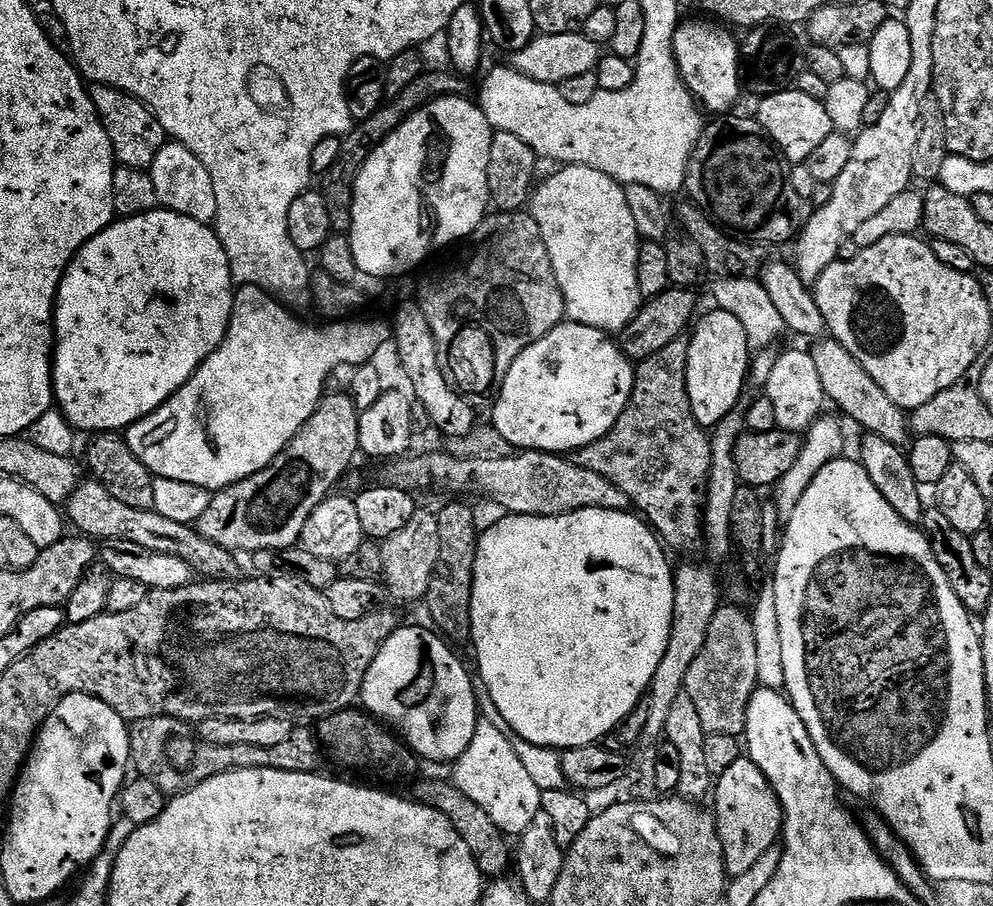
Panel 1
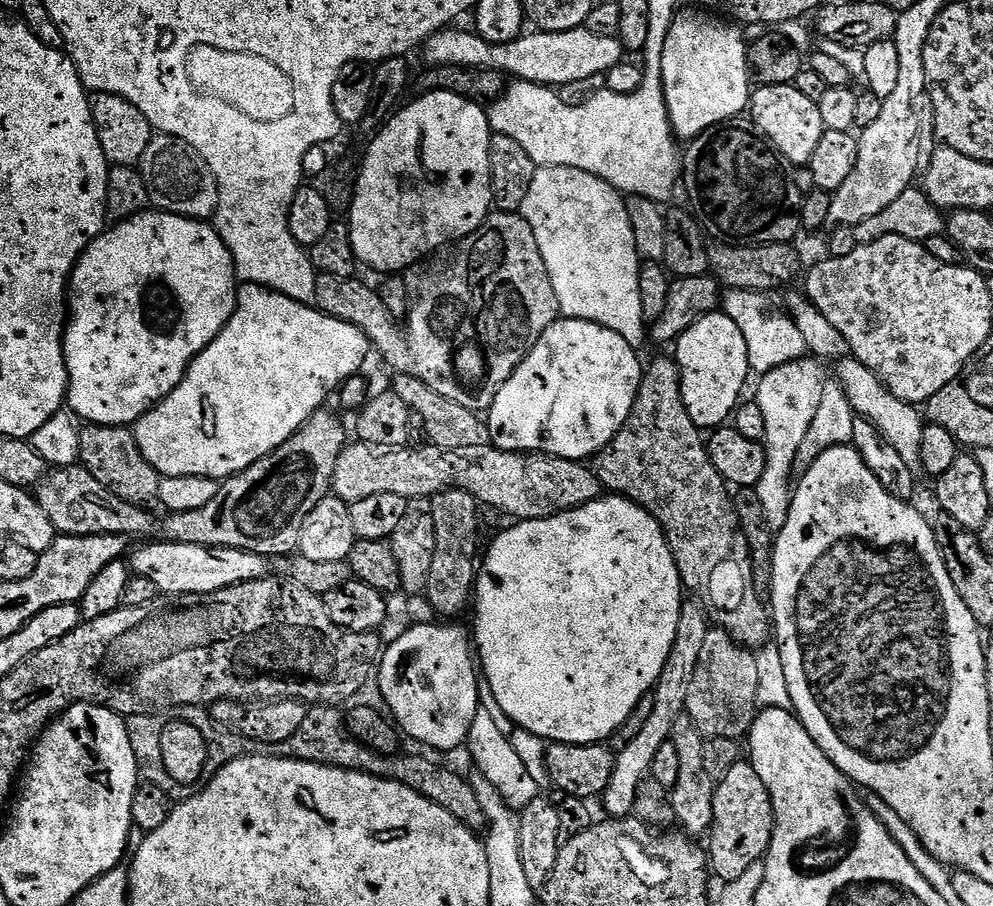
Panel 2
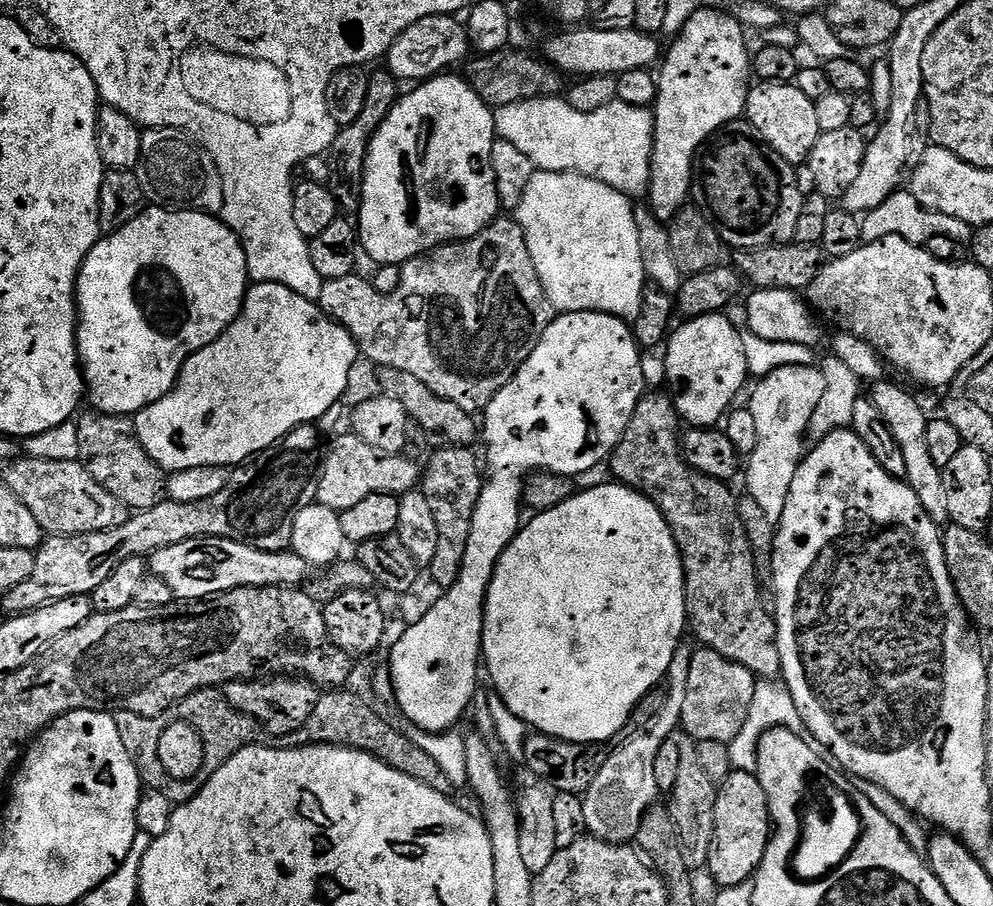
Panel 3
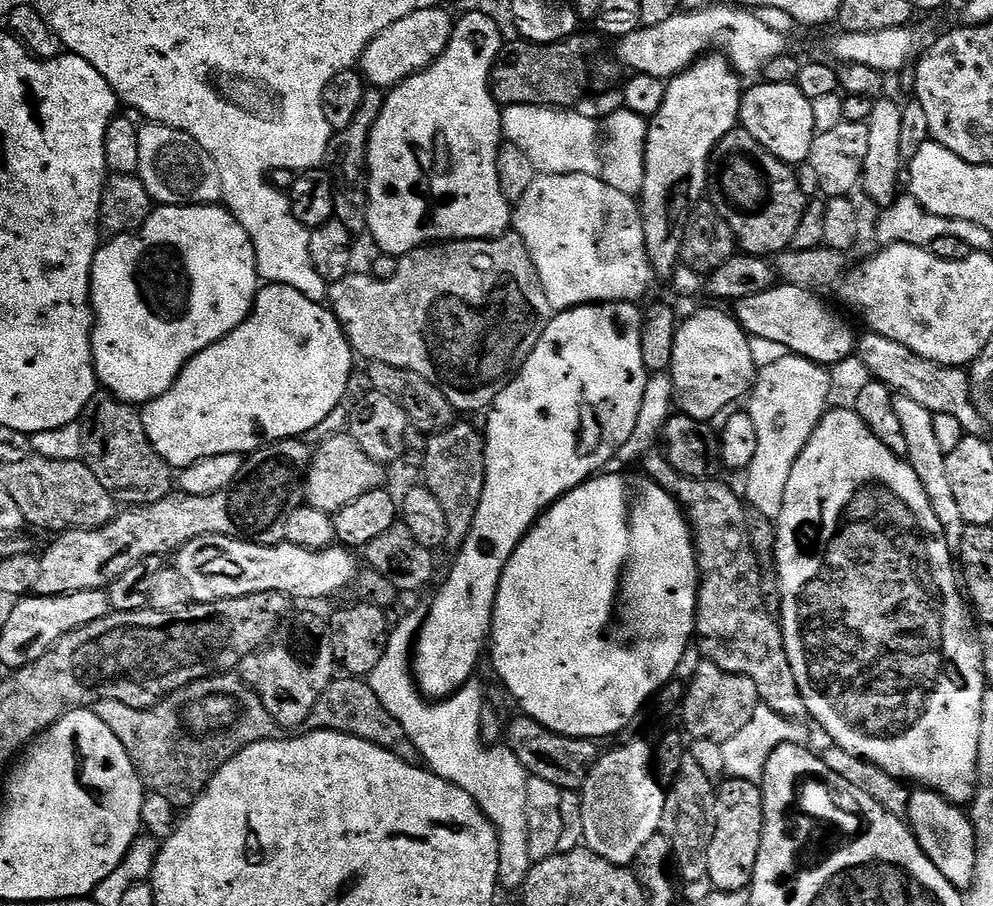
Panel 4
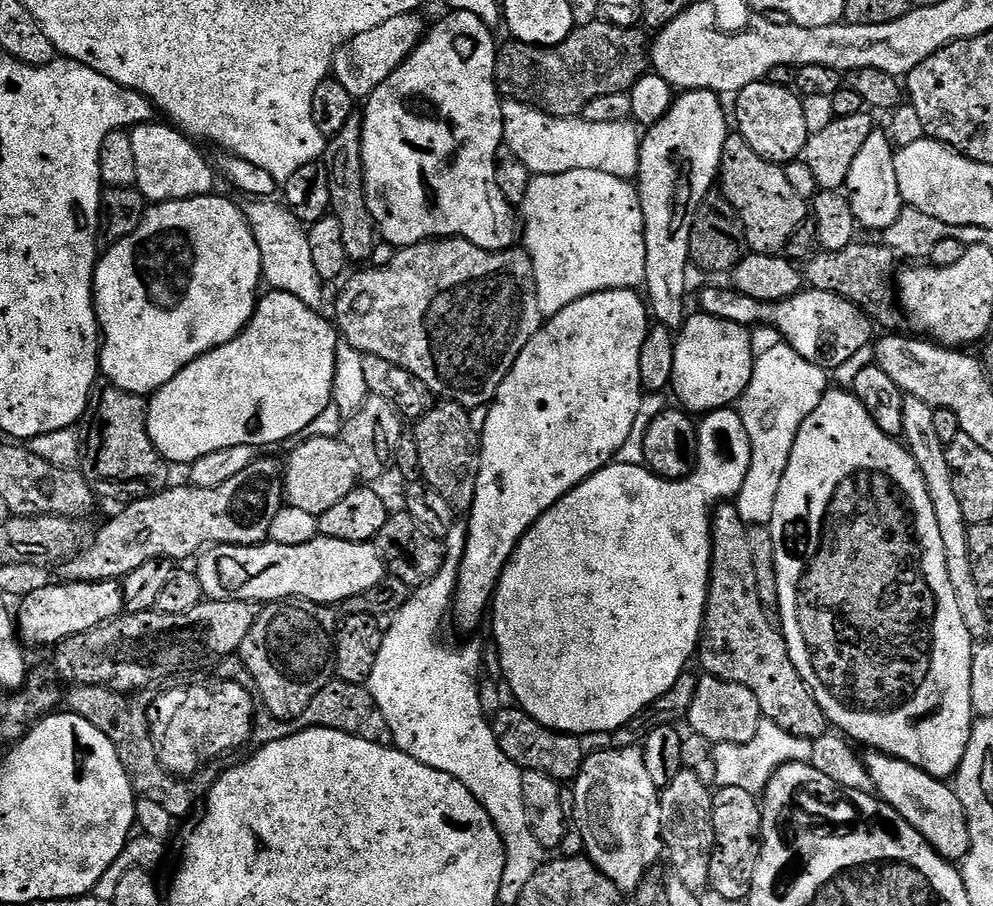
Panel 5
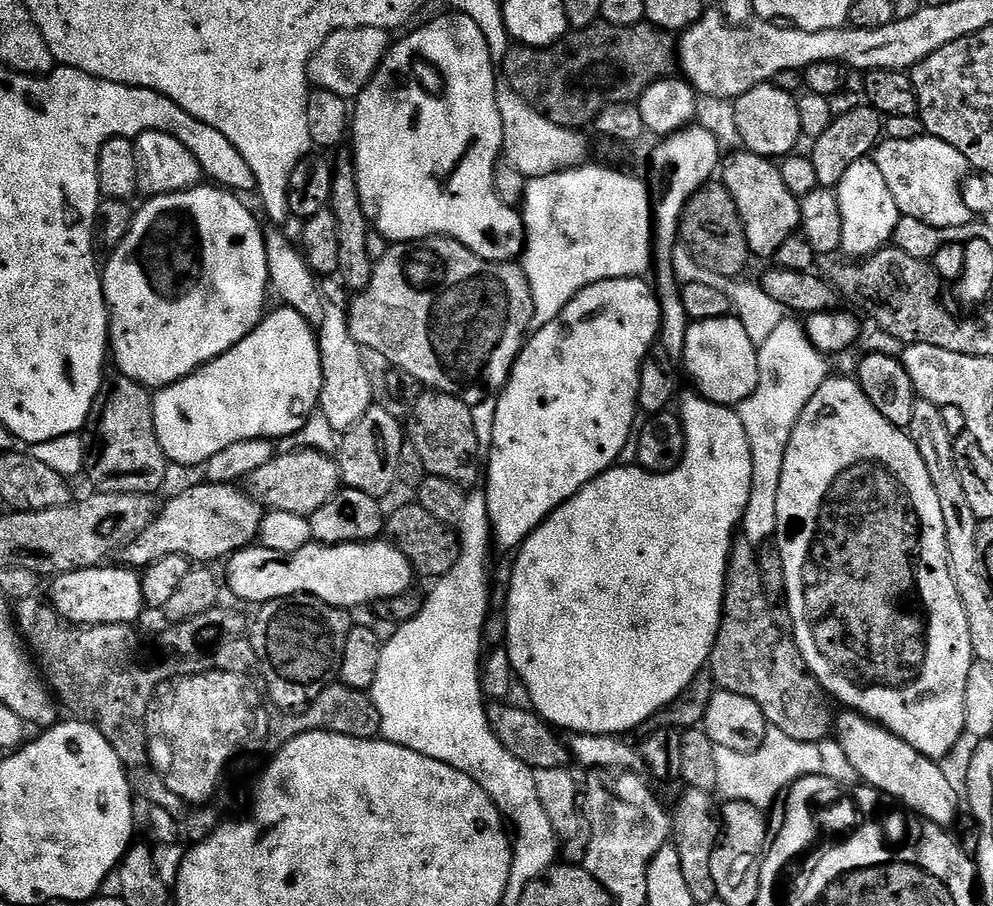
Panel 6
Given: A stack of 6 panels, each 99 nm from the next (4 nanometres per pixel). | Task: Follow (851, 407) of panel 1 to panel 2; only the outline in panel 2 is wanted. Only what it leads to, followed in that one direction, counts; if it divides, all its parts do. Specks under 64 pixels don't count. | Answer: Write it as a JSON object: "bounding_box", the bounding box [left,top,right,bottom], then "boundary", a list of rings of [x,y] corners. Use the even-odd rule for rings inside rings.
{"bounding_box":[834,354,926,473],"boundary":[[[851,354],[842,360],[835,361],[834,368],[836,368],[835,379],[839,380],[840,385],[846,390],[846,398],[850,398],[850,406],[856,412],[857,417],[878,426],[878,430],[886,438],[886,442],[890,442],[890,446],[894,446],[894,450],[898,450],[899,456],[906,461],[906,466],[910,466],[910,470],[914,473],[923,473],[922,436],[926,425],[925,413],[915,404],[902,402],[902,398],[894,398],[894,394],[890,394],[890,390],[878,379],[874,370],[862,366],[862,362],[858,362],[856,357]]]}

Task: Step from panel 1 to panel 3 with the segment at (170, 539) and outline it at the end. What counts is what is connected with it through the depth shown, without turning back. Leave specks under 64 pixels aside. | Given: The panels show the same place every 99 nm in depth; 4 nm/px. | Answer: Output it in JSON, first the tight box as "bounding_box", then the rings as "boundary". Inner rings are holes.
{"bounding_box":[2,458,130,536],"boundary":[[[17,458],[3,465],[2,483],[10,486],[14,494],[38,518],[38,526],[48,536],[77,536],[87,532],[114,530],[122,526],[130,515],[130,509],[106,486],[102,486],[88,473],[80,460],[50,462]]]}

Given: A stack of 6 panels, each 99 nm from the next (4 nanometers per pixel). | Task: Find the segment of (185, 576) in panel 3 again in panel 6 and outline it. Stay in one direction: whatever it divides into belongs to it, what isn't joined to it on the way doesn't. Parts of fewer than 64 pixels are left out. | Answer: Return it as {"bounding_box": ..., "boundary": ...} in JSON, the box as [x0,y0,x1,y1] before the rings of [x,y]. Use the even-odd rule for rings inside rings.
{"bounding_box":[226,538,414,610],"boundary":[[[377,538],[366,544],[318,544],[310,543],[307,544],[302,550],[297,552],[291,552],[289,556],[286,554],[278,554],[274,550],[269,548],[261,548],[259,546],[249,546],[247,548],[241,548],[238,552],[233,552],[231,556],[227,557],[226,565],[228,564],[228,584],[226,580],[226,588],[233,592],[240,600],[249,600],[253,606],[259,606],[262,604],[269,604],[271,600],[282,600],[285,598],[295,598],[297,596],[313,596],[315,600],[321,600],[327,604],[332,604],[336,608],[342,608],[345,610],[353,610],[359,604],[366,604],[366,606],[371,605],[373,601],[380,599],[390,599],[396,595],[402,595],[409,588],[413,587],[414,584],[414,573],[410,562],[406,562],[404,557],[399,550],[397,550],[391,543],[385,542],[383,539]]]}

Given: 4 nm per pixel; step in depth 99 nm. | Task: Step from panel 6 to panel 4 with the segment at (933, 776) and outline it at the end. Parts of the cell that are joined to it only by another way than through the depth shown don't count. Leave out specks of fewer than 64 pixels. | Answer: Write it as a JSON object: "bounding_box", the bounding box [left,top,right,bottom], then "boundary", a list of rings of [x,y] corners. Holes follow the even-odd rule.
{"bounding_box":[907,787,976,890],"boundary":[[[921,787],[908,798],[907,823],[922,846],[926,858],[942,870],[942,878],[955,888],[968,890],[976,878],[976,831],[971,815],[961,805],[951,804],[945,796],[930,788]]]}

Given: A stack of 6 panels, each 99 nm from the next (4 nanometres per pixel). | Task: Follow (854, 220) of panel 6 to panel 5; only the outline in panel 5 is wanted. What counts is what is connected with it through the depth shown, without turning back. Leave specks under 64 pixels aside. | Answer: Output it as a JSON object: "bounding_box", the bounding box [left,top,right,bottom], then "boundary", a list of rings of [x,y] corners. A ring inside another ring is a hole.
{"bounding_box":[846,131,906,234],"boundary":[[[872,131],[870,138],[866,138],[862,151],[858,153],[858,158],[854,160],[854,166],[850,168],[846,185],[857,225],[861,229],[873,228],[876,234],[883,233],[885,228],[894,226],[898,214],[906,207],[898,190],[898,170],[895,169],[895,162],[894,145],[889,133]]]}

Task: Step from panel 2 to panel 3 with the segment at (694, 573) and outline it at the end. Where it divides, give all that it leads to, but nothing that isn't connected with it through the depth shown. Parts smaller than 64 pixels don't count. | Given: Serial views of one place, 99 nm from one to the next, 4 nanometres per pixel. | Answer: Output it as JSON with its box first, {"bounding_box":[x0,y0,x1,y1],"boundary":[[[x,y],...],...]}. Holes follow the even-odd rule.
{"bounding_box":[610,391,781,678],"boundary":[[[645,391],[641,396],[638,406],[634,410],[634,414],[630,418],[630,426],[626,426],[626,434],[621,438],[620,445],[616,447],[610,457],[610,465],[612,464],[612,472],[617,481],[633,488],[635,492],[641,492],[643,496],[649,498],[658,506],[661,514],[666,518],[668,525],[672,527],[672,533],[676,538],[676,544],[680,547],[680,556],[684,560],[684,592],[688,595],[688,623],[690,632],[700,639],[699,643],[703,647],[714,650],[718,654],[722,654],[722,658],[730,658],[730,662],[738,662],[738,666],[746,666],[746,670],[750,670],[757,678],[776,678],[781,675],[780,671],[780,651],[778,650],[778,642],[776,641],[776,622],[773,613],[766,610],[766,606],[762,606],[762,598],[760,597],[760,583],[756,577],[756,563],[754,562],[754,554],[750,550],[750,538],[746,538],[746,526],[742,526],[742,518],[740,517],[740,505],[737,497],[732,497],[732,492],[727,483],[722,480],[715,480],[706,474],[702,474],[698,470],[694,470],[686,462],[682,451],[682,421],[678,413],[676,413],[676,404],[672,401],[671,395],[667,391],[652,392]]]}

